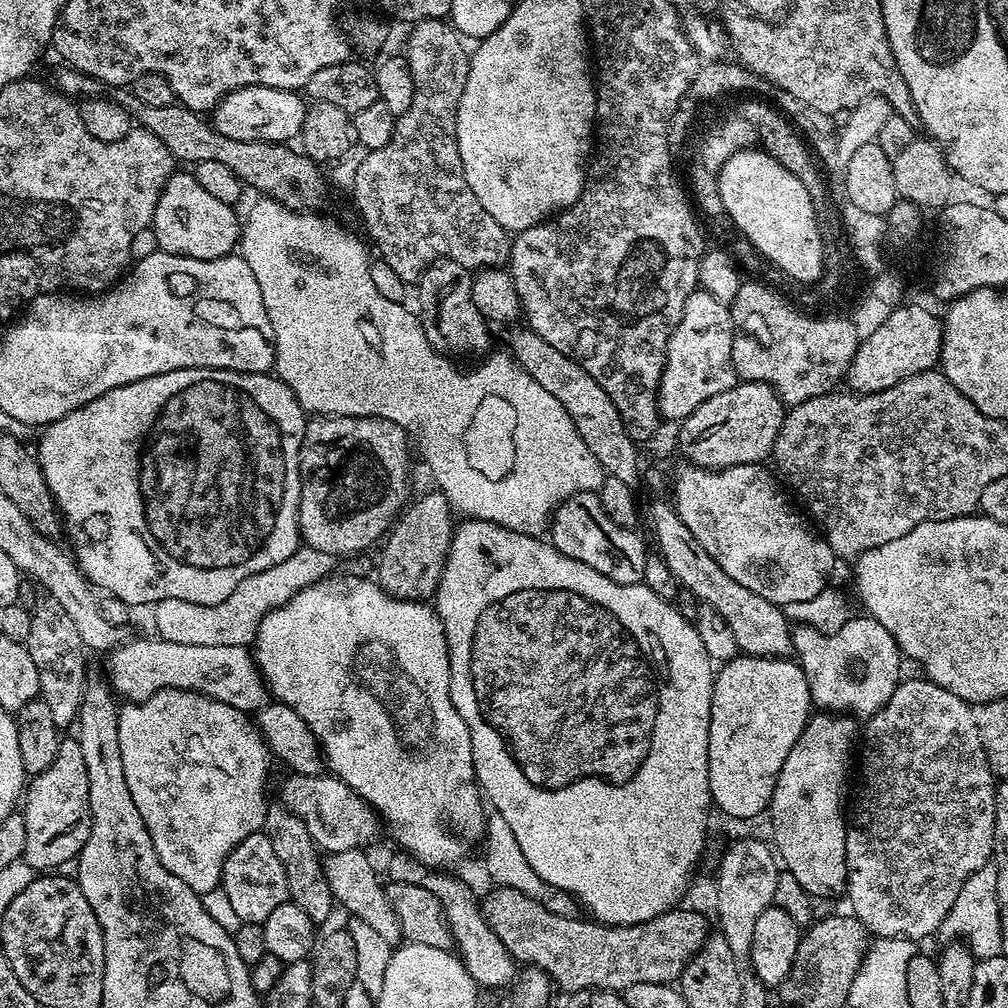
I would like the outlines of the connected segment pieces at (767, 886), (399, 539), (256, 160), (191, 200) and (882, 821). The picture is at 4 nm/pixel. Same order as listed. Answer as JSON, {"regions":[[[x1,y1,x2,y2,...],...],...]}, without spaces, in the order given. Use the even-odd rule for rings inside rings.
{"regions":[[[736,840,725,850,724,857,716,868,716,916,720,919,719,931,726,938,726,946,730,946,730,954,734,954,734,958,742,966,751,965,752,962,750,946,754,942,754,922,758,922,758,914,774,904,778,860,773,849,765,844,760,840]],[[431,491,417,500,415,497,396,517,390,531,382,540,384,549,380,552,374,579,382,591,399,600,428,602,435,597,444,560,452,545,453,509,443,492]],[[127,87,115,89,114,99,133,116,139,127,162,138,162,142,166,142,166,150,170,150,177,161,184,163,185,160,188,166,202,162,222,162,222,166,230,166,230,170,234,170,236,177,247,187,249,184,265,197,297,210,315,209,316,203,324,196,325,169,304,155,303,151,295,147,292,149,287,143,270,140,238,142,238,138,218,134,213,124,201,113,185,108,179,102,170,106,146,106,138,102,138,98]],[[177,170,173,172,172,177,168,179,168,185,164,187,162,190,162,194,158,198,158,206,156,207,156,213,154,214,154,218,151,222,151,227,154,231,156,231,156,237,158,238,158,242,160,243,159,251,161,252,169,252,170,254,178,254,179,256,185,256,186,258,198,258,199,260,213,260,214,258,222,258,223,256,229,255,239,245,240,242,240,234,242,231,242,220,238,215,236,217,237,209,233,207,231,204,227,204,226,202,218,202,218,198,213,198,207,190,205,190,202,186,198,186,198,182,196,181,195,175,191,171,183,172,183,170]],[[908,678,901,679,894,694,890,695,890,700,882,706,874,715,867,717,865,726,862,728,862,736,864,732,864,749,859,749,858,752,858,772,860,768,860,785,856,788,856,805,851,805,850,815,847,817,848,833,846,834,846,870,848,871,848,886,846,889,846,900,852,903,850,908,851,915,855,916,873,937,879,938,882,936,902,936,906,940,913,942,920,942,923,936,939,933,940,924,950,914,951,907,954,906,955,898,962,888,962,884,975,871,982,870,990,864,994,856,994,806,996,805,996,785,998,780,993,776,990,766,987,764,986,753,982,750,981,739,978,738,978,727,975,725,973,705,967,704,962,698,958,698,958,694,950,694,950,690,946,690,942,686,938,686,930,679,919,678,920,680,908,680]]]}

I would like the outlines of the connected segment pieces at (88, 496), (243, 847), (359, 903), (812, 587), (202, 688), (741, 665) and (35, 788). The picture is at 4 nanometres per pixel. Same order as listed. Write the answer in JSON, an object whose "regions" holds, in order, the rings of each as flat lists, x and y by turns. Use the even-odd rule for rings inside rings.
{"regions":[[[179,368,173,372,163,372,157,376,150,378,142,378,138,382,130,382,126,386,118,386,114,390,110,390,106,394,102,394,98,398,94,398,94,402,90,402,86,406,82,406,78,410,74,410,70,414,66,414,62,418,58,418,52,424,47,425,43,429,44,432,40,436,40,452,38,451,38,459,40,461,40,469,46,478,46,486,50,486,50,494,56,499,56,507,60,509,62,517,62,528,72,539,71,551,74,553,74,559,80,565,80,571,88,579,89,585,95,586,97,589,103,590,109,596,117,596,129,602,137,602,136,600,148,600,155,602,164,598,182,598,187,602,202,603,204,605,216,604,222,602,224,598,232,594,238,584,244,578,258,574,260,571,269,570,272,566,277,566,280,562,284,562,290,558,292,554,301,547,300,538,300,493,302,491,302,477,300,475,300,447,304,441,304,425,306,423,306,413,304,407,298,402,295,391,289,388,287,383,276,374,265,374,263,372,235,372,234,370,222,370,221,368],[161,416,162,419,168,420,165,424,160,424,156,428,156,419],[157,432,160,435,160,513,157,514,156,520,160,523,160,533,155,536,152,528,148,525,148,512,144,509,144,492,140,489,140,451,144,448,144,439,152,436]],[[263,830,250,834,250,838,242,838,242,842,230,850,222,866,220,887,224,889,226,898,230,898,241,924,263,924,278,906,290,900,286,870,282,870,282,862,278,854,274,854,274,845]],[[351,848,341,852,330,852,323,857,326,882,330,882,333,901,338,902,354,917,370,926,385,942,396,946,404,940,402,926,398,922,398,914,394,914,394,906,390,906,390,898,385,885,380,885,376,877,376,868,368,861,367,851]],[[687,462,681,465,681,468,674,472,675,510,682,518,686,530,690,530,690,534,694,534,698,542,702,542,702,550,706,550,706,554,710,554,710,558,714,558,714,562,718,562,718,566,722,566,722,570,726,570,726,574,734,578,734,582,781,606,814,598,825,588,834,563,830,546,823,536,813,531,803,515,800,517,796,513,797,505,788,501,789,493,771,471,768,473,764,469,763,463,715,470,697,468,695,464]],[[132,638,107,653,106,679,117,697,125,696,125,701,139,702,163,688,181,688,187,692,200,692,249,714,256,714,269,703,270,693,264,677,256,666,255,655,247,647,180,645,161,638,153,639]],[[737,654,732,660,719,665,712,682,708,751,710,794,717,809,720,807,736,820,748,820,771,805,782,762,786,762,786,754,790,754,794,742,798,742,802,730,808,725,813,708,806,675,795,659]],[[75,738,61,739,53,762,41,773,27,781,22,796,22,815,26,822,26,846,23,861,34,870,60,870,63,864,71,865,90,838,92,815,90,814,90,781,86,778,86,761,82,758,82,746]]]}

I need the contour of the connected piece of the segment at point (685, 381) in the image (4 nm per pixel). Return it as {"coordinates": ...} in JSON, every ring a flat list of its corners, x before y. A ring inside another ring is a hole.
{"coordinates":[[697,290,686,298,682,318,670,334,666,362,662,370,656,405,665,421,682,422,706,398,730,390,738,382,732,369,732,313,729,305,718,302,709,292]]}

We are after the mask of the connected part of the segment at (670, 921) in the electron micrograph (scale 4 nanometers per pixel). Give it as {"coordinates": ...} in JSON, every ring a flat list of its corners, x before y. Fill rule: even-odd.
{"coordinates":[[493,887,488,897,483,897,484,917,498,934,502,946,512,955,512,959,524,966,538,968,548,976,558,989,565,988,565,993,581,992,587,988,601,988,604,992,623,993,626,986,638,982,672,984,679,981,685,966,694,958,696,951,704,945,710,935,708,920,692,908,677,906,671,912,664,912,658,918,650,918,644,924,602,924,591,918,578,920,575,915,563,916,551,913,540,904,539,899,528,897,519,890]]}

